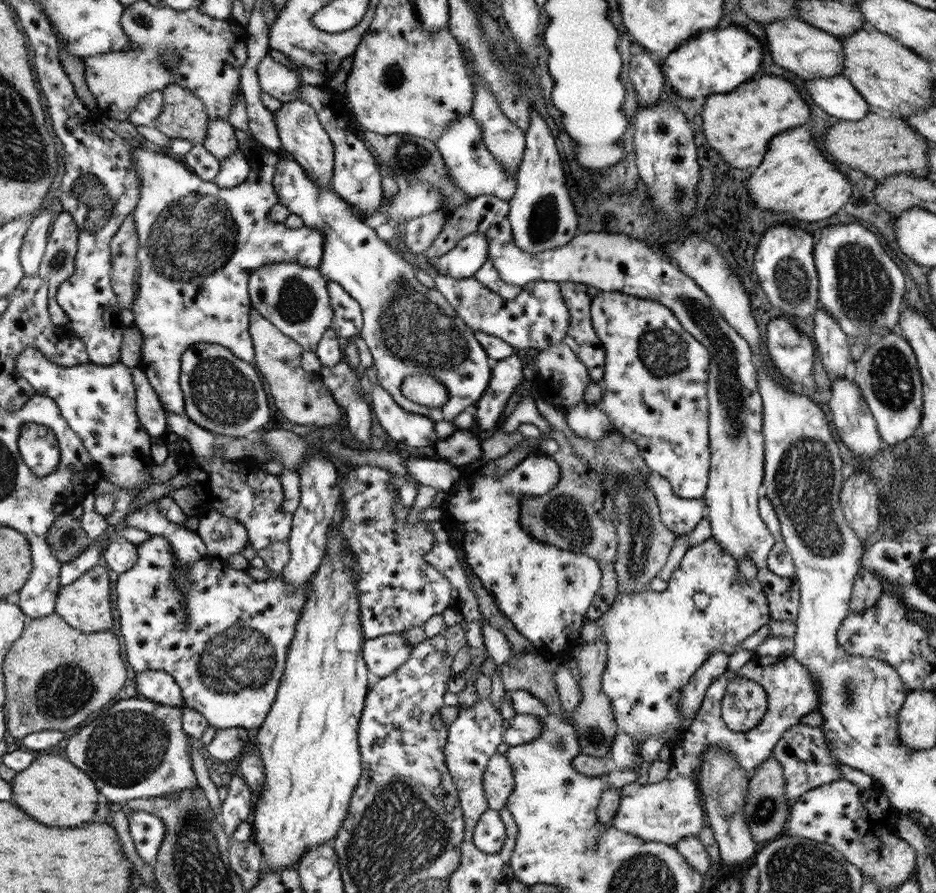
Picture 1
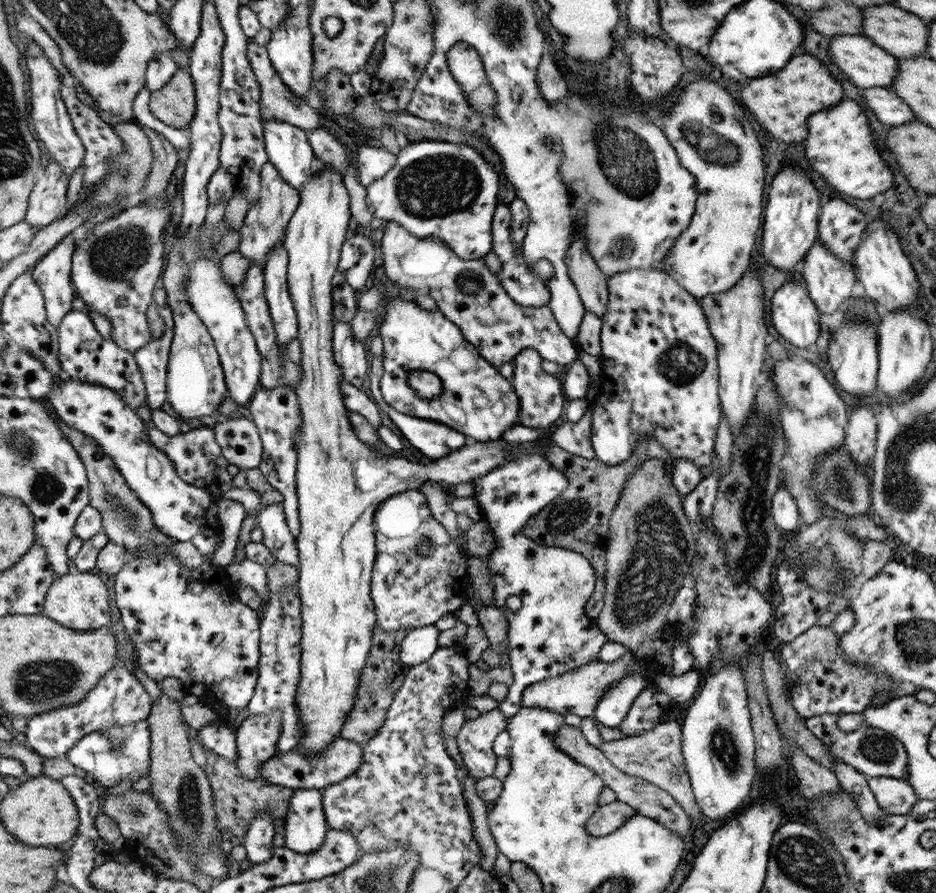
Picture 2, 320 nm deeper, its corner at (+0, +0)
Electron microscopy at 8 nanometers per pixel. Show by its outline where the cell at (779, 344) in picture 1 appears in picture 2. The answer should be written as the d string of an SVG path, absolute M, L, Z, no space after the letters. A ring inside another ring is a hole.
M786 281L771 299L770 316L780 336L798 348L809 349L820 332L820 311L802 282Z

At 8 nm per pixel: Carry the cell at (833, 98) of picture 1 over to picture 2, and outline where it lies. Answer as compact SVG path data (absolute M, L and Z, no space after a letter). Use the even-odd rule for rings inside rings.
M881 86L864 88L862 94L866 110L870 110L882 124L900 126L916 119L914 112L890 89Z

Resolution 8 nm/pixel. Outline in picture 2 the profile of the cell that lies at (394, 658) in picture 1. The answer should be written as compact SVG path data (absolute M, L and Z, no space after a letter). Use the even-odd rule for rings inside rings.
M434 625L411 629L401 644L402 664L410 668L426 662L438 650L439 632Z

